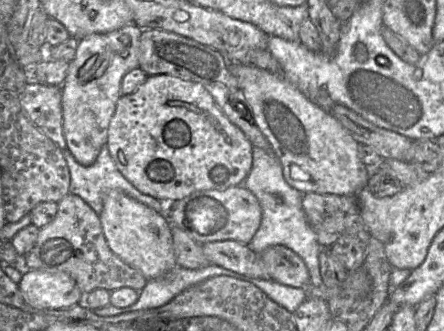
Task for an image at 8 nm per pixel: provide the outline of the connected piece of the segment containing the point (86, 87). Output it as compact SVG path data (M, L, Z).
M129 24L111 32L89 34L79 40L61 89L67 148L83 166L92 165L102 147L107 145L108 128L121 96L122 79L139 65L141 33L142 29Z

